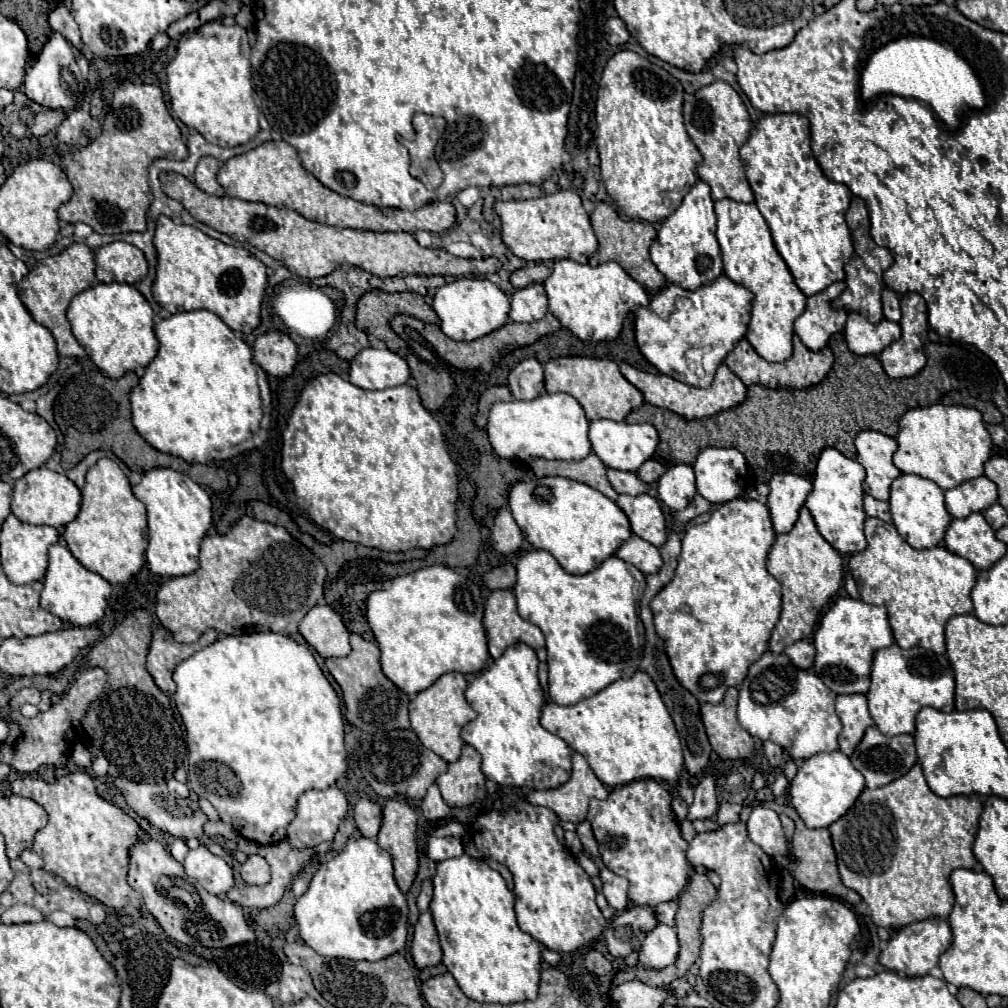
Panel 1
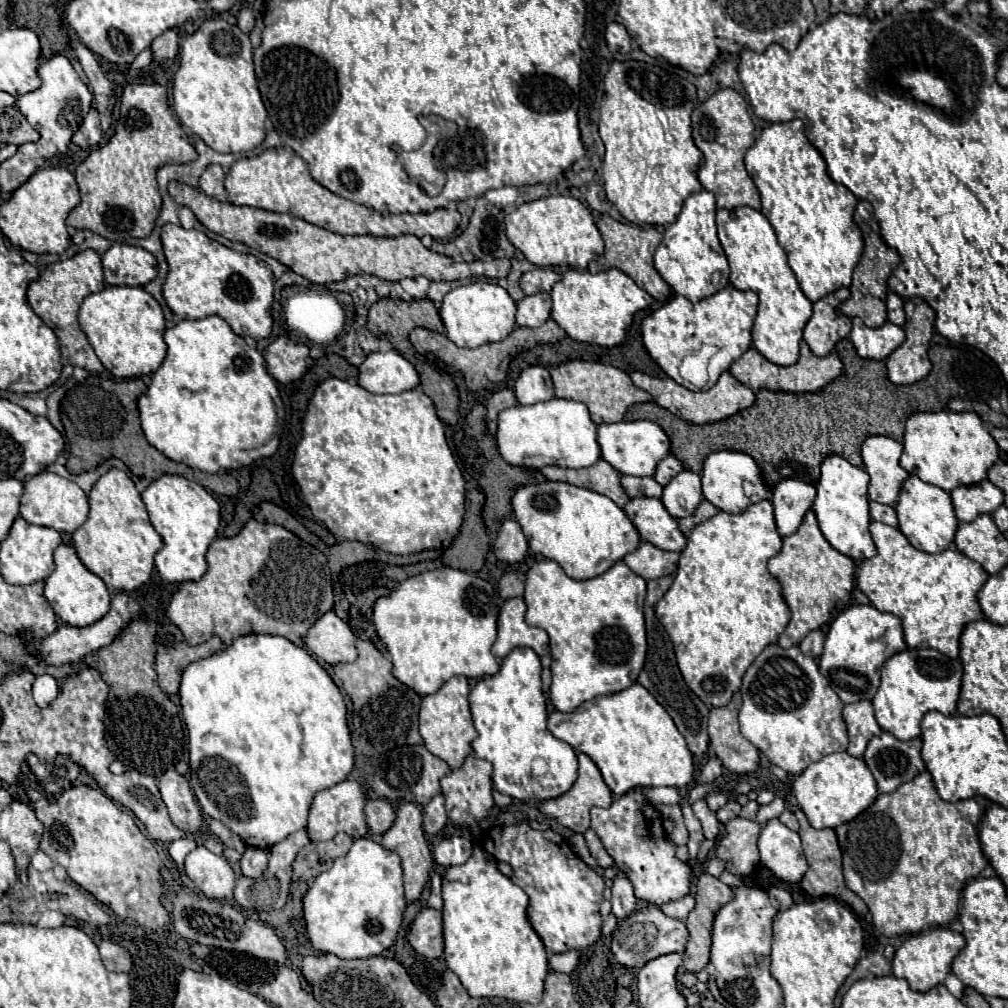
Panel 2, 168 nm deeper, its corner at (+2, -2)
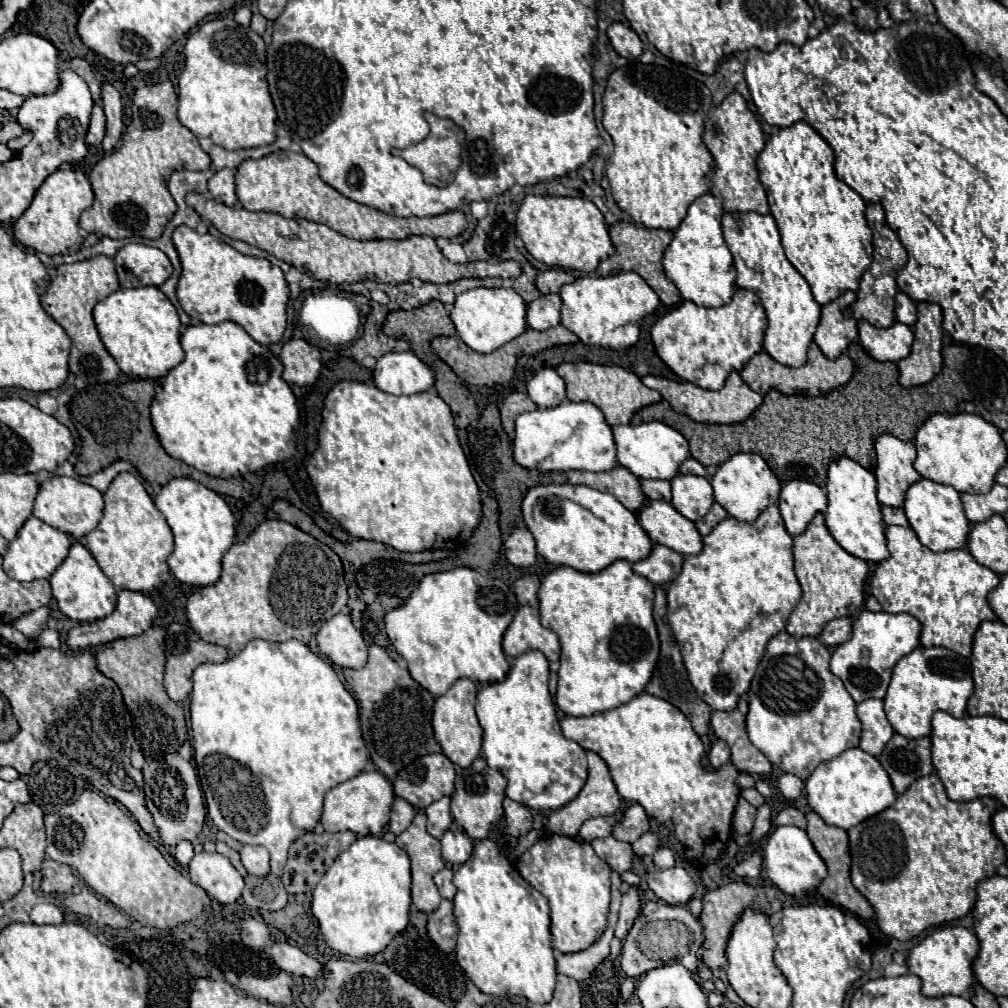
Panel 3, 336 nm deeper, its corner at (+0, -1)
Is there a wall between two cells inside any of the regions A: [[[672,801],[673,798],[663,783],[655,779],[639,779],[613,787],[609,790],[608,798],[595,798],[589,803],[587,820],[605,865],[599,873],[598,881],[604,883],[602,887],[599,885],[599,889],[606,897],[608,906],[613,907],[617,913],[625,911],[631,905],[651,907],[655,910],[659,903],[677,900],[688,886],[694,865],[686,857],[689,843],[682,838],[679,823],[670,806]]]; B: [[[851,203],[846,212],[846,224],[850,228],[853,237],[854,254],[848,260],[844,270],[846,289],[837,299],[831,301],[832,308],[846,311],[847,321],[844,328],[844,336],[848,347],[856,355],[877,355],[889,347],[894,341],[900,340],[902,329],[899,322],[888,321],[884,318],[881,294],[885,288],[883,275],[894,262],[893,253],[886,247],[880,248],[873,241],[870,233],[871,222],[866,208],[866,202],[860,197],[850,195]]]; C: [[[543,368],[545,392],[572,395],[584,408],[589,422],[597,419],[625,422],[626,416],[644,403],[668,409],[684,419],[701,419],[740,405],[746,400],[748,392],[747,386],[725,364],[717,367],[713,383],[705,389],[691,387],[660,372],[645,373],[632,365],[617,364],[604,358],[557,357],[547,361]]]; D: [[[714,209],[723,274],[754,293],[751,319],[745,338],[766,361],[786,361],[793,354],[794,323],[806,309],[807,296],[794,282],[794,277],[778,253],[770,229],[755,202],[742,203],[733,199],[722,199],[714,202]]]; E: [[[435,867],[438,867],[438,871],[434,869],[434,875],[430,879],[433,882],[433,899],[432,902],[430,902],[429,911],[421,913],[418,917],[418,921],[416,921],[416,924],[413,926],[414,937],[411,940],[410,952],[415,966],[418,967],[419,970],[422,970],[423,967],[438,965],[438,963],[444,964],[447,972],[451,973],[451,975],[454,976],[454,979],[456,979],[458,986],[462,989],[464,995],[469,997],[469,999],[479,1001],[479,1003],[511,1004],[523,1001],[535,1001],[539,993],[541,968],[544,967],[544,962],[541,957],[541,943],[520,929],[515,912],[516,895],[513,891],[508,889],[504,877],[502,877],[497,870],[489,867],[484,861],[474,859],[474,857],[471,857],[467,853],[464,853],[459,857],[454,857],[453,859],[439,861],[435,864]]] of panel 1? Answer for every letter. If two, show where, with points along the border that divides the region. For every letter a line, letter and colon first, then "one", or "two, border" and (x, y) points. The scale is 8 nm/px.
A: two, border (605, 868), (609, 868), (626, 879), (628, 882), (627, 897), (632, 904)
B: two, border (848, 313), (850, 311), (860, 312), (871, 322), (884, 318)
C: two, border (619, 364), (618, 367), (621, 374), (642, 393), (645, 402)
D: one
E: two, border (429, 909), (439, 940), (442, 954), (441, 962)

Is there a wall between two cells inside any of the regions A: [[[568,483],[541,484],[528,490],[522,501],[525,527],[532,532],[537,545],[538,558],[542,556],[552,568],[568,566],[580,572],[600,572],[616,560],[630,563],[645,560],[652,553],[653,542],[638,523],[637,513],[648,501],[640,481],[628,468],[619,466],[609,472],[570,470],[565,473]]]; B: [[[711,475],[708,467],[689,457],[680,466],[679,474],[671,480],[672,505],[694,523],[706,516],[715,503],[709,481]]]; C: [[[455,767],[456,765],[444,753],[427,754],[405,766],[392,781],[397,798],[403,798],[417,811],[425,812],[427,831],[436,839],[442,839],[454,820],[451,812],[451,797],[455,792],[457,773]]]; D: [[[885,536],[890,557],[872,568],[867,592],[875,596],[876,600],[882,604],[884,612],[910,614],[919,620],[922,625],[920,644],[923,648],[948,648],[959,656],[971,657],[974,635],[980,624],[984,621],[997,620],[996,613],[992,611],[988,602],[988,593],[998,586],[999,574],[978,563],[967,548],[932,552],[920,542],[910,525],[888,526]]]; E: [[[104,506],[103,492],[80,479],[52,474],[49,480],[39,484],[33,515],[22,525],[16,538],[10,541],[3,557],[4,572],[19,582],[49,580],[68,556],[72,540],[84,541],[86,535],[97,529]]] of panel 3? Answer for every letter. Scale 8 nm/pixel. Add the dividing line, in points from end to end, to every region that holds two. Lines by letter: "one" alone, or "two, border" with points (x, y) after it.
A: two, border (568, 482), (589, 485), (601, 491), (607, 491), (636, 513)
B: two, border (679, 474), (694, 473), (708, 478)
C: two, border (450, 797), (444, 795), (435, 799), (423, 811)
D: one
E: two, border (33, 515), (64, 531), (72, 539)

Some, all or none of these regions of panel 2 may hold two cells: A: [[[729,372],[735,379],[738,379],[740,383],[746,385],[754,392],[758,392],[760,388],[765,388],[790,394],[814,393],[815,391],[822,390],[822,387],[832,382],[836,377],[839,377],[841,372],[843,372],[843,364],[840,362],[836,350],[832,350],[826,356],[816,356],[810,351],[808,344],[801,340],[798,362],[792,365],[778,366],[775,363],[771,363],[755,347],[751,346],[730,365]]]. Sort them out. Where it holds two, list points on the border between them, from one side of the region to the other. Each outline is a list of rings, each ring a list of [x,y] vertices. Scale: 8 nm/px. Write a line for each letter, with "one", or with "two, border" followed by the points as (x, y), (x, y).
A: one

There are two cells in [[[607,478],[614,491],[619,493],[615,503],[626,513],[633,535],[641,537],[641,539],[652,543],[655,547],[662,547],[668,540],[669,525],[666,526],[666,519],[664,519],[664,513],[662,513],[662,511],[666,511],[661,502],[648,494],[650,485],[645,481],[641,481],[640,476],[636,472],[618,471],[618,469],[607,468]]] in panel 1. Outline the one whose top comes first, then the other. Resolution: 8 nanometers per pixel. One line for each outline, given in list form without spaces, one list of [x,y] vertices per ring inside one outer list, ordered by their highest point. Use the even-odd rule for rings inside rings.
[[[607,468],[607,478],[614,491],[619,494],[638,496],[650,491],[650,485],[641,481],[636,472]]]
[[[619,494],[615,503],[626,513],[633,535],[658,548],[666,543],[669,525],[666,526],[666,519],[662,513],[666,511],[657,498],[649,494]]]

